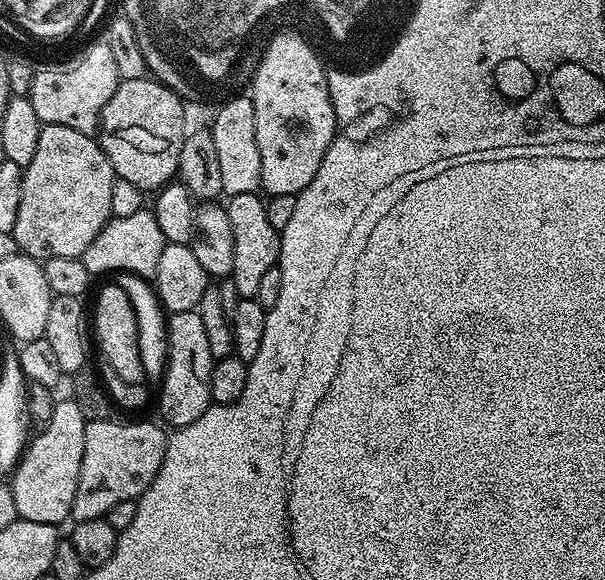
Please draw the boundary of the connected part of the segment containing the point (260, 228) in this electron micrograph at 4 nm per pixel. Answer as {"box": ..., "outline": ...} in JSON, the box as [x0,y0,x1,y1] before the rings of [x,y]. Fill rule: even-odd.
{"box":[225,193,280,298],"outline":[[[246,193],[227,197],[225,210],[233,231],[233,269],[229,280],[236,284],[240,298],[257,298],[257,287],[261,287],[261,278],[279,264],[280,230],[269,224],[269,215],[265,215],[266,200],[259,193]]]}

